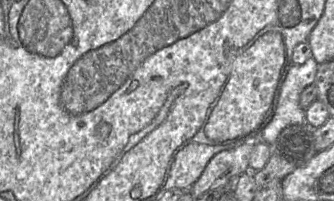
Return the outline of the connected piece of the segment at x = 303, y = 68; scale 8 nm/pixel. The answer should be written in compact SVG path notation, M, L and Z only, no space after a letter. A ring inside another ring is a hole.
M314 57L303 64L292 64L282 84L275 112L259 134L259 139L273 144L283 129L307 123L305 110L300 106L300 95L315 81L318 63Z

